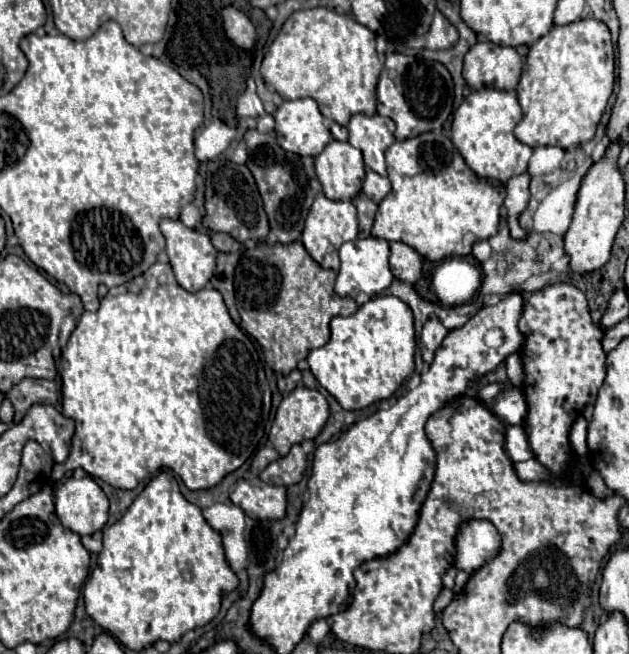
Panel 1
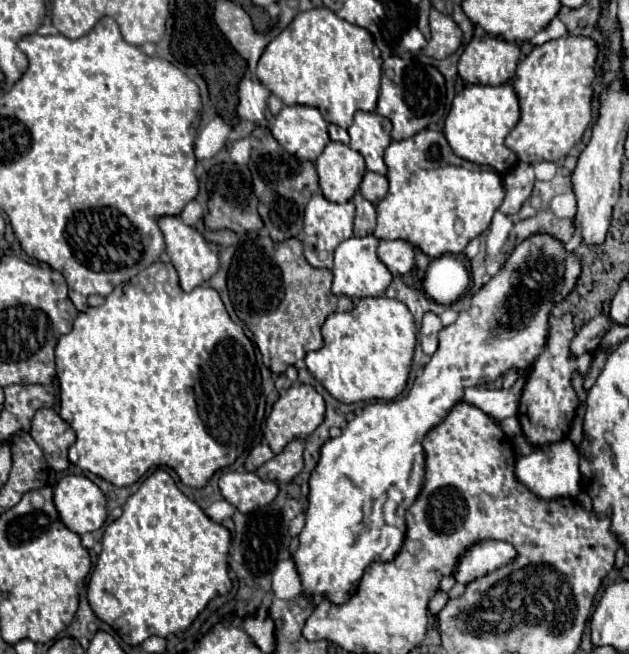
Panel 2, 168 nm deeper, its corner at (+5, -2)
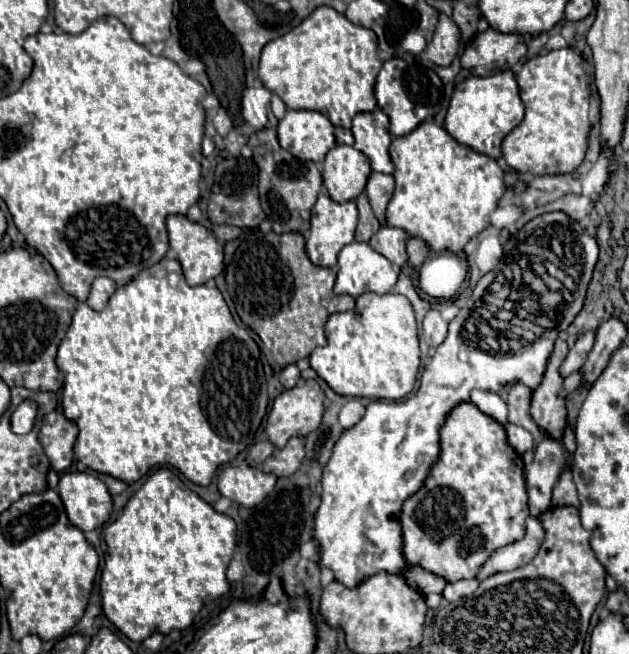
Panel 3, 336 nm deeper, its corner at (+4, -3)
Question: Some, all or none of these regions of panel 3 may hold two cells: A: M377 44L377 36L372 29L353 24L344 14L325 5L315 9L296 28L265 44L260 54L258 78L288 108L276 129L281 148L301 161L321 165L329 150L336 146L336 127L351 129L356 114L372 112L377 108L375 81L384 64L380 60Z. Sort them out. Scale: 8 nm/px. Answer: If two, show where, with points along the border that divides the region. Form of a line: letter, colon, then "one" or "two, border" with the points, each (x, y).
A: two, border (288, 109), (314, 109), (320, 111), (335, 127)

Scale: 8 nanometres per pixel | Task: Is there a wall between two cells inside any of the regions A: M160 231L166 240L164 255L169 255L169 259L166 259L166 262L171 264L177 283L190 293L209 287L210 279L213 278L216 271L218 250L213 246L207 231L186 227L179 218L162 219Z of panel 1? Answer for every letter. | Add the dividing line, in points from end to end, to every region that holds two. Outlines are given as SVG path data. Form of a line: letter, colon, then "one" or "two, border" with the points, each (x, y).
A: one

